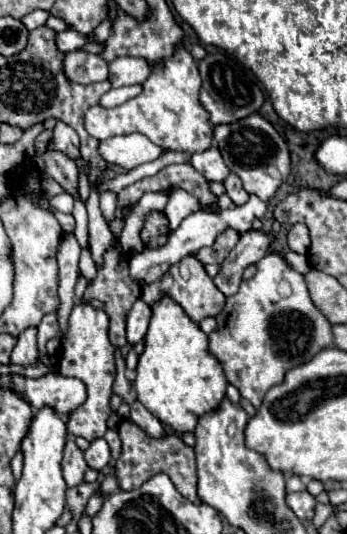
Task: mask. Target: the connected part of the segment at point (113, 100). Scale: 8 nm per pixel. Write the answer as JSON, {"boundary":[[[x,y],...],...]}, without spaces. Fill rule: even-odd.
{"boundary":[[[129,85],[129,87],[111,89],[111,91],[107,91],[107,93],[101,97],[99,105],[101,105],[101,107],[117,107],[117,105],[125,103],[127,99],[137,97],[139,93],[141,93],[141,85]]]}

